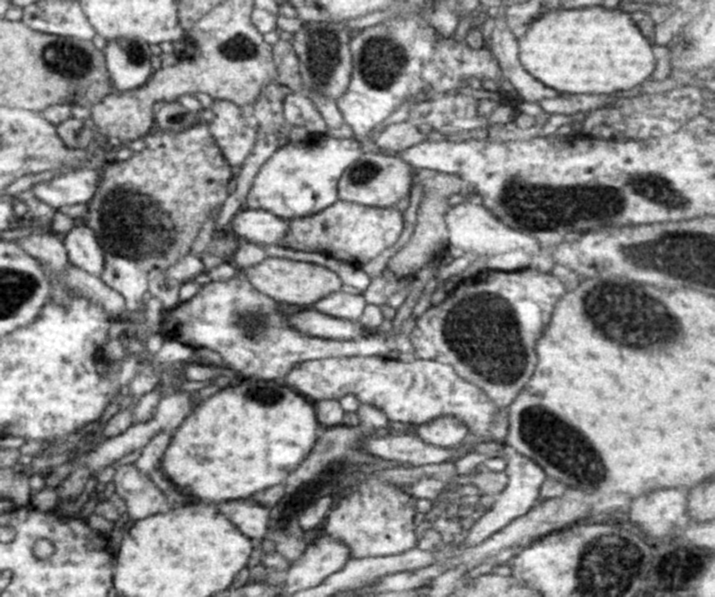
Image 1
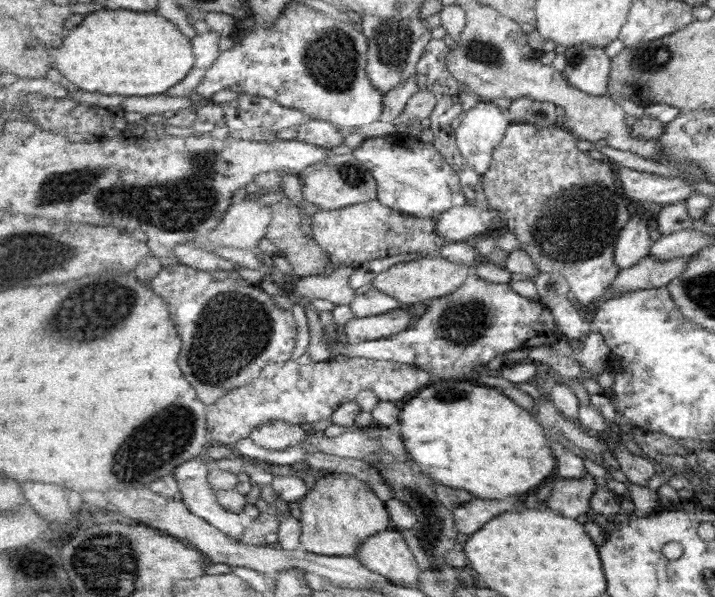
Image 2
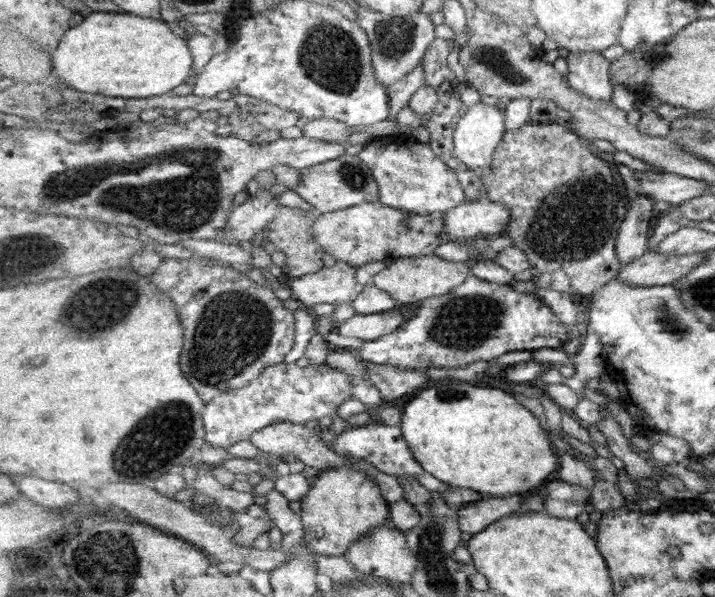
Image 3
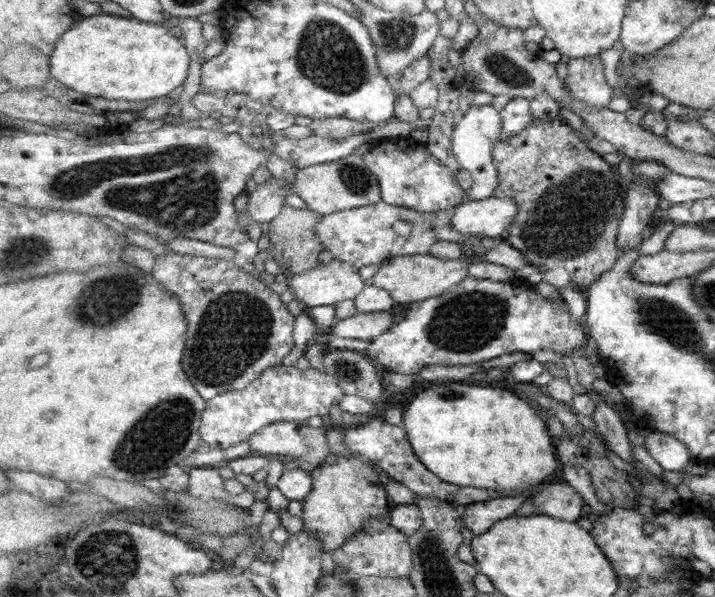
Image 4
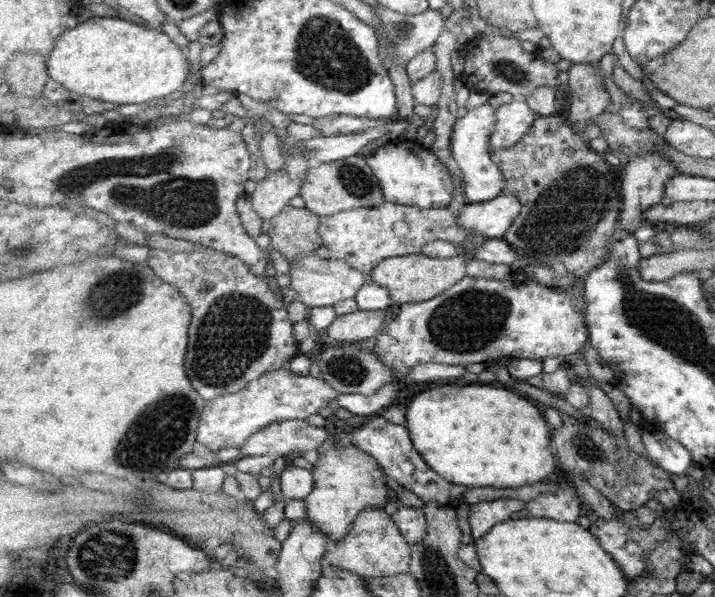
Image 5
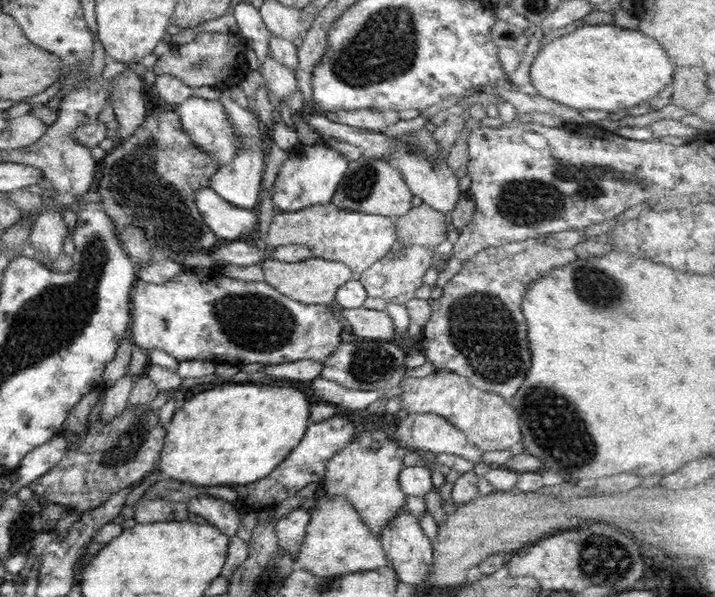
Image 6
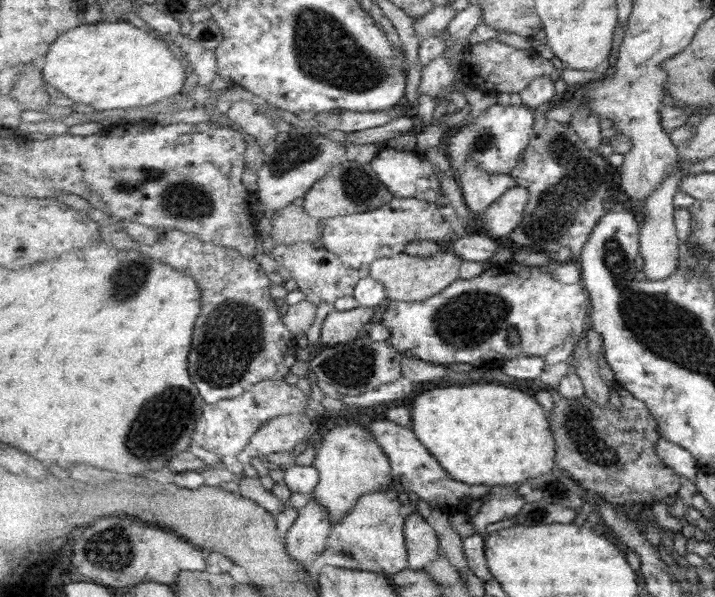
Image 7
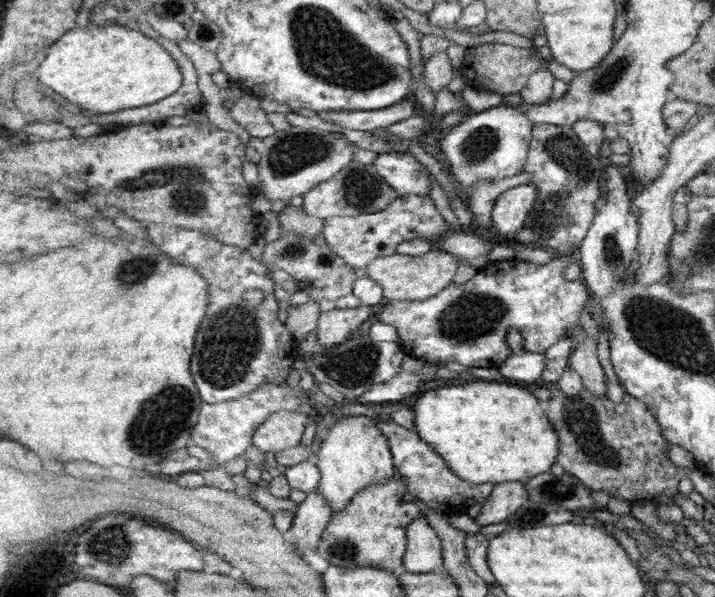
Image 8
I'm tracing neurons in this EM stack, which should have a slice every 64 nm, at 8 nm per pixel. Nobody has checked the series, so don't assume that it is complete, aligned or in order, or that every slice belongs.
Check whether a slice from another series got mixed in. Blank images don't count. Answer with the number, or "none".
none

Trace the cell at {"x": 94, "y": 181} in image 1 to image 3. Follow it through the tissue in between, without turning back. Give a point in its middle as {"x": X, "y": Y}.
{"x": 662, "y": 186}

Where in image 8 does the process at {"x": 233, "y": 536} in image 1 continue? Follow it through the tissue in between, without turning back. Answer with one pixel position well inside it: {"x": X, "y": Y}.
{"x": 577, "y": 578}

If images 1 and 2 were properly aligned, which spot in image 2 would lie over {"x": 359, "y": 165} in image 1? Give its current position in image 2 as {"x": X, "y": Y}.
{"x": 355, "y": 165}

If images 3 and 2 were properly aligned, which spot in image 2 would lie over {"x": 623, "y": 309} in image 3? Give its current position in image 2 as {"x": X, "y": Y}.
{"x": 623, "y": 309}

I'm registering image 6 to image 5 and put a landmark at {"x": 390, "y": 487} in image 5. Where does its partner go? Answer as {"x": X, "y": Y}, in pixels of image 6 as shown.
{"x": 321, "y": 486}

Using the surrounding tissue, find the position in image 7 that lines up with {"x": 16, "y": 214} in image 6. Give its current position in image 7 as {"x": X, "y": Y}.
{"x": 694, "y": 225}

